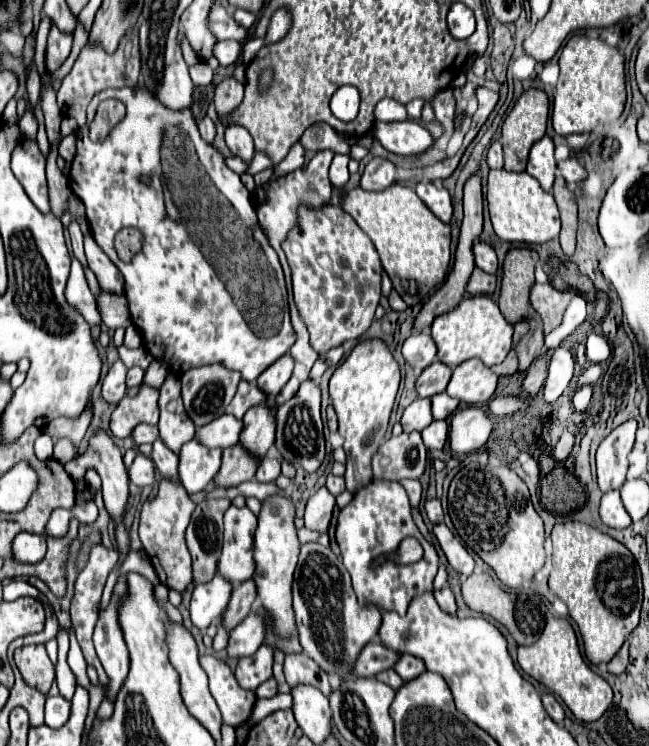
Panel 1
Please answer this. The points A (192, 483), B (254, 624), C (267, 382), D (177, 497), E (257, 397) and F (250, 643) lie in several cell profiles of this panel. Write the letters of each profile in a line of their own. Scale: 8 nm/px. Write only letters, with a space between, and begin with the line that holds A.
A
B F
C
D
E

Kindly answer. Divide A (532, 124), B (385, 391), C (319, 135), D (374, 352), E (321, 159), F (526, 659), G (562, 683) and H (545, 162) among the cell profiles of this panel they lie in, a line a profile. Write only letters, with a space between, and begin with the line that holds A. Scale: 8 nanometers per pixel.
A
B D
C
E
F G
H

